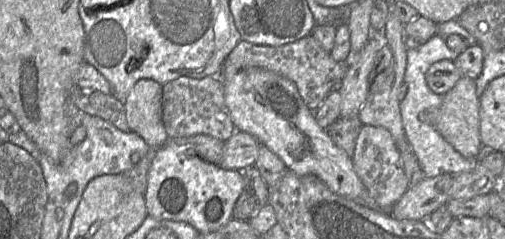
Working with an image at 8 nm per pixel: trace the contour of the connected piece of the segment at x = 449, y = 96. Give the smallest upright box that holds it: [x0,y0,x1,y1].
[420,76,483,159]

